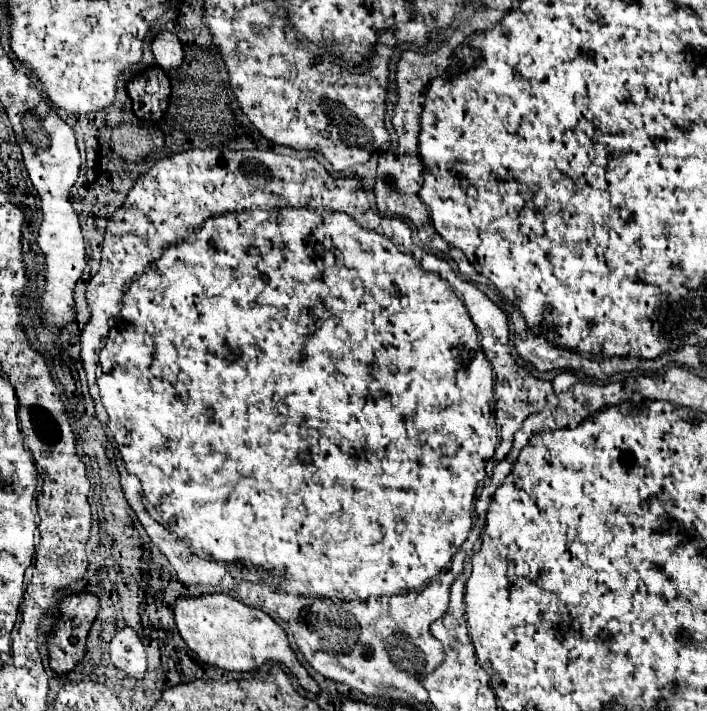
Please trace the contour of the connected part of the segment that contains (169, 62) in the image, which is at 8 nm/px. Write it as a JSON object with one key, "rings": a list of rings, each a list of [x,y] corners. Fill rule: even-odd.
{"rings":[[[166,30],[154,36],[152,52],[154,52],[156,64],[164,70],[178,68],[182,64],[182,58],[184,58],[184,50],[182,50],[180,40],[172,32],[166,32]]]}

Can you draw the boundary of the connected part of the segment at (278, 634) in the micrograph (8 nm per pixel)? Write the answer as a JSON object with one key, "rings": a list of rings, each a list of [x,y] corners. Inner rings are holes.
{"rings":[[[200,594],[184,596],[174,602],[174,622],[182,636],[196,656],[212,666],[232,670],[232,672],[250,672],[266,662],[284,664],[300,682],[300,686],[312,694],[318,694],[318,684],[306,672],[306,668],[296,660],[294,650],[286,638],[286,632],[262,610],[250,608],[226,594]]]}

